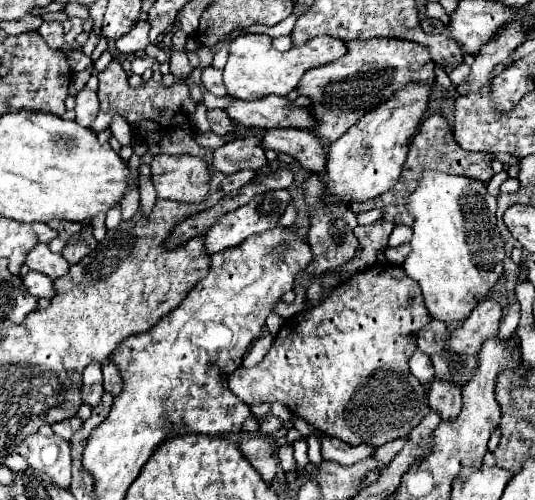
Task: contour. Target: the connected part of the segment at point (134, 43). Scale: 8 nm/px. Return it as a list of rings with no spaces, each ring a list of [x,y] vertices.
[[[139,21],[131,33],[127,33],[125,37],[117,39],[115,45],[119,51],[123,53],[135,53],[139,49],[145,49],[149,45],[149,39],[147,39],[147,33],[149,33],[149,23],[147,21]]]

